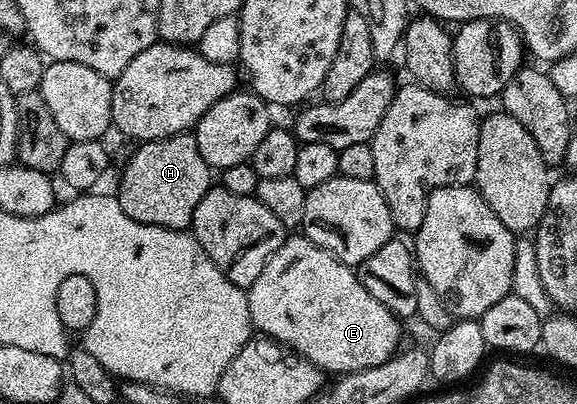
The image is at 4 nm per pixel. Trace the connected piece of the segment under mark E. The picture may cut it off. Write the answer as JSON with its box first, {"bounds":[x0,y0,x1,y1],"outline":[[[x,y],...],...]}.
{"bounds":[247,233,402,373],"outline":[[[293,233],[285,238],[283,245],[271,253],[263,273],[247,288],[249,296],[249,322],[260,334],[285,344],[290,351],[321,368],[322,372],[348,373],[378,367],[388,363],[398,354],[401,343],[402,320],[375,301],[367,289],[357,280],[357,272],[350,264],[339,261],[331,253],[315,246],[304,234]]]}

